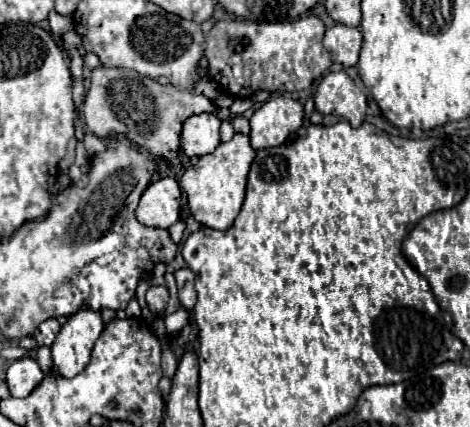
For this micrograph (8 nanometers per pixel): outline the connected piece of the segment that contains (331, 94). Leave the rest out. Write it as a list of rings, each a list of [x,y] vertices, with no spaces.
[[[327,73],[315,91],[315,109],[319,113],[337,113],[353,127],[359,127],[367,115],[367,95],[345,73]]]

